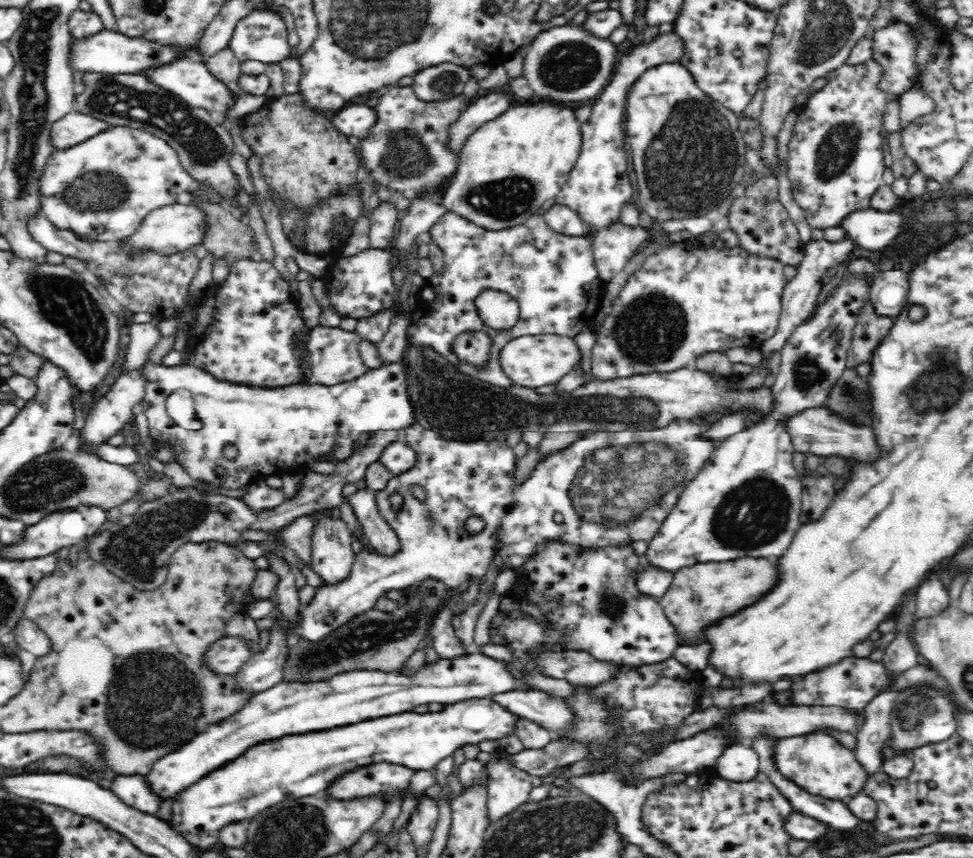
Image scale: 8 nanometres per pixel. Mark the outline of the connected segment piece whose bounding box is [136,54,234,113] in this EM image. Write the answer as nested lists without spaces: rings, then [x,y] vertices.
[[[188,56],[176,57],[165,63],[150,65],[138,69],[137,74],[143,76],[150,84],[155,84],[158,88],[170,91],[178,95],[184,102],[187,102],[191,107],[205,108],[208,111],[219,110],[220,113],[225,113],[234,100],[229,98],[228,87],[220,84],[205,67],[205,63]]]

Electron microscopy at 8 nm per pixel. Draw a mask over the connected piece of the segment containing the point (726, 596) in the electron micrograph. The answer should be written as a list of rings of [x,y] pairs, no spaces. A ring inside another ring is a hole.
[[[741,556],[737,559],[710,561],[696,563],[692,566],[680,568],[673,573],[672,586],[668,592],[659,599],[664,607],[668,619],[676,628],[696,632],[702,622],[712,622],[720,616],[728,616],[748,604],[760,600],[770,588],[774,588],[782,580],[780,558],[754,558],[754,556]],[[708,606],[708,608],[702,608]]]

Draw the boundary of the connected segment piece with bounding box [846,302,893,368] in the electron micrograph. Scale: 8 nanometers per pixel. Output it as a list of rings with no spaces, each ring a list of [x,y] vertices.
[[[868,302],[863,314],[860,315],[859,324],[856,325],[853,343],[847,356],[847,367],[858,367],[862,363],[870,364],[876,348],[888,335],[892,324],[892,319],[876,316]]]

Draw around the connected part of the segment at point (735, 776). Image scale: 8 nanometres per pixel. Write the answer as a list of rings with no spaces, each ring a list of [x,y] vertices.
[[[729,744],[720,751],[714,764],[718,776],[733,781],[750,780],[759,771],[758,754],[744,744]]]

